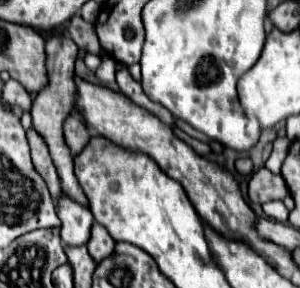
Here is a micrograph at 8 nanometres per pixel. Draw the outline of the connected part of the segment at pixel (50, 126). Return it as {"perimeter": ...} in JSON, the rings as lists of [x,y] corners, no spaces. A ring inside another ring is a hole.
{"perimeter":[[[56,34],[52,38],[48,38],[46,42],[46,54],[48,54],[48,86],[38,92],[36,100],[32,102],[32,120],[34,120],[34,128],[42,134],[42,138],[46,140],[48,148],[50,148],[50,154],[52,154],[52,160],[58,168],[58,174],[60,174],[60,180],[62,180],[62,186],[64,190],[68,190],[70,198],[88,206],[88,200],[74,176],[74,160],[70,156],[70,150],[68,146],[64,144],[64,138],[62,138],[62,122],[64,118],[72,112],[72,102],[76,98],[76,82],[74,82],[74,62],[76,62],[76,54],[78,54],[78,46],[74,44],[74,40],[68,36],[68,34]]]}

